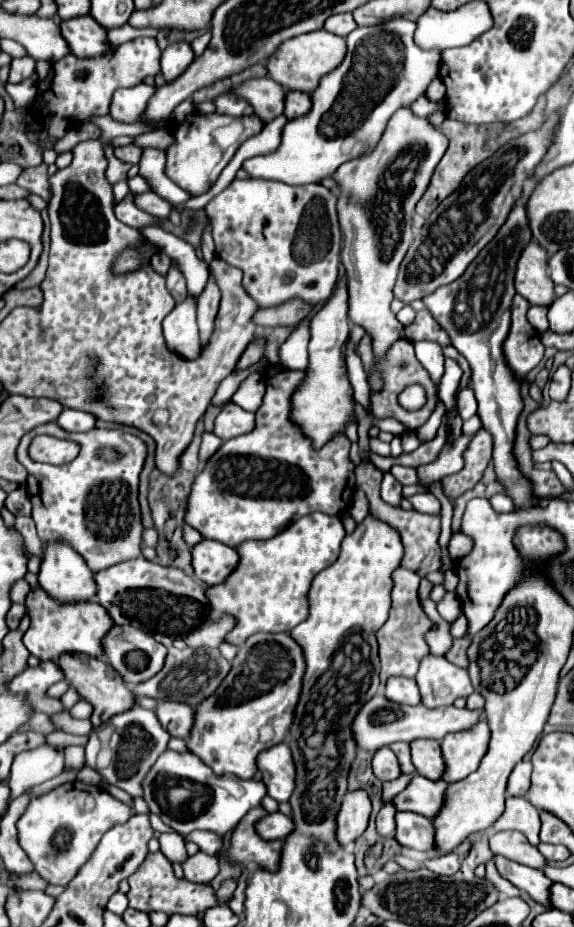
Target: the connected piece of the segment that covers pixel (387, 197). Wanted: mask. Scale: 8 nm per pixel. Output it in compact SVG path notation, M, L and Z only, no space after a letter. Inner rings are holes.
M408 107L398 109L388 121L380 141L372 151L340 165L332 179L336 181L338 219L344 235L342 265L348 285L350 321L362 325L372 335L374 353L382 357L388 347L404 337L404 327L390 311L394 299L392 287L400 263L414 241L412 215L416 203L428 189L428 181L440 157L448 149L448 137L428 119L418 119Z

